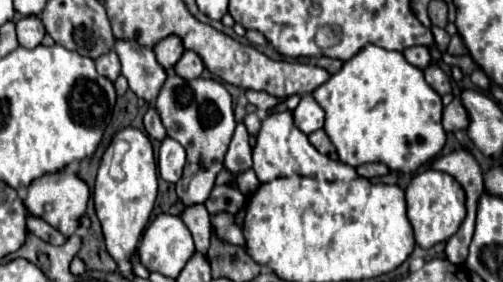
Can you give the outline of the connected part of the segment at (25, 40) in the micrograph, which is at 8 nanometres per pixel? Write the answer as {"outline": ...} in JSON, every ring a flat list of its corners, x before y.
{"outline":[[24,16,16,22,18,44,24,48,36,48,44,38,44,26,38,16]]}

